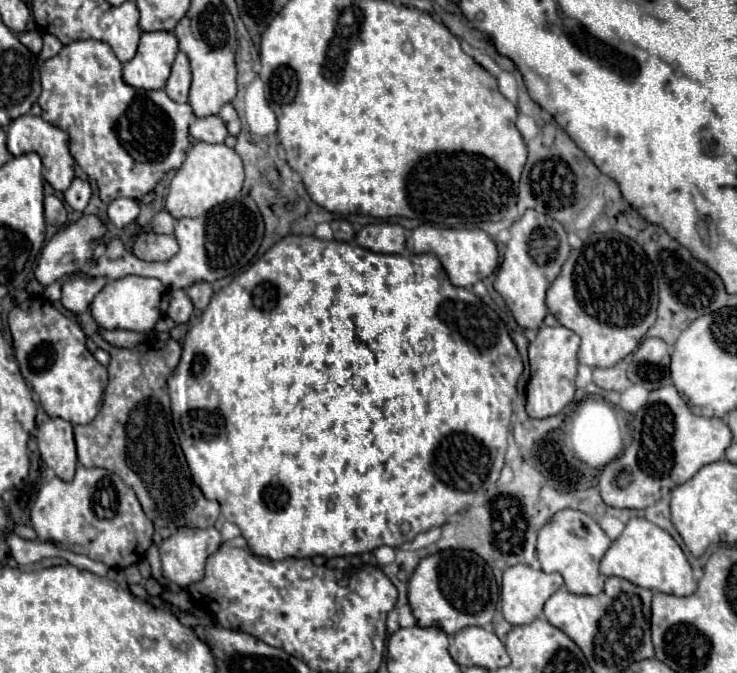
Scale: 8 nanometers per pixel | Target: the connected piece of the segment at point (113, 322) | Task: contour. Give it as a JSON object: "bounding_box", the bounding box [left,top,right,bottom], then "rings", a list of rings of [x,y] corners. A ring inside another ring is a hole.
{"bounding_box":[91,275,169,333],"rings":[[[127,275],[123,279],[107,281],[107,285],[99,291],[99,295],[91,303],[93,319],[103,329],[127,329],[137,333],[149,333],[159,317],[167,313],[169,305],[169,289],[159,279]]]}

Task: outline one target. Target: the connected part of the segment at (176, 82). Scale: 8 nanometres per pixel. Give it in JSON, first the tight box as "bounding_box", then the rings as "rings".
{"bounding_box":[165,53,191,103],"rings":[[[177,53],[177,59],[171,67],[171,77],[167,79],[165,91],[171,99],[175,99],[177,103],[187,103],[189,97],[189,87],[191,87],[191,69],[189,69],[189,61],[185,57],[185,53]]]}

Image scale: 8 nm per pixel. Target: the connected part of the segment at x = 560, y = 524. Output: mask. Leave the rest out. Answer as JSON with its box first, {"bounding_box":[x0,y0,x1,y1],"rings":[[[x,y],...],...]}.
{"bounding_box":[537,509,611,595],"rings":[[[563,509],[551,517],[551,521],[539,531],[537,557],[545,573],[561,573],[565,587],[577,595],[599,595],[603,591],[605,577],[599,573],[599,561],[609,549],[611,539],[599,527],[593,515],[577,509]]]}

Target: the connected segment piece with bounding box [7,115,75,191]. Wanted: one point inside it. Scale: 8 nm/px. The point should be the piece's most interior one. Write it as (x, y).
(28, 133)

